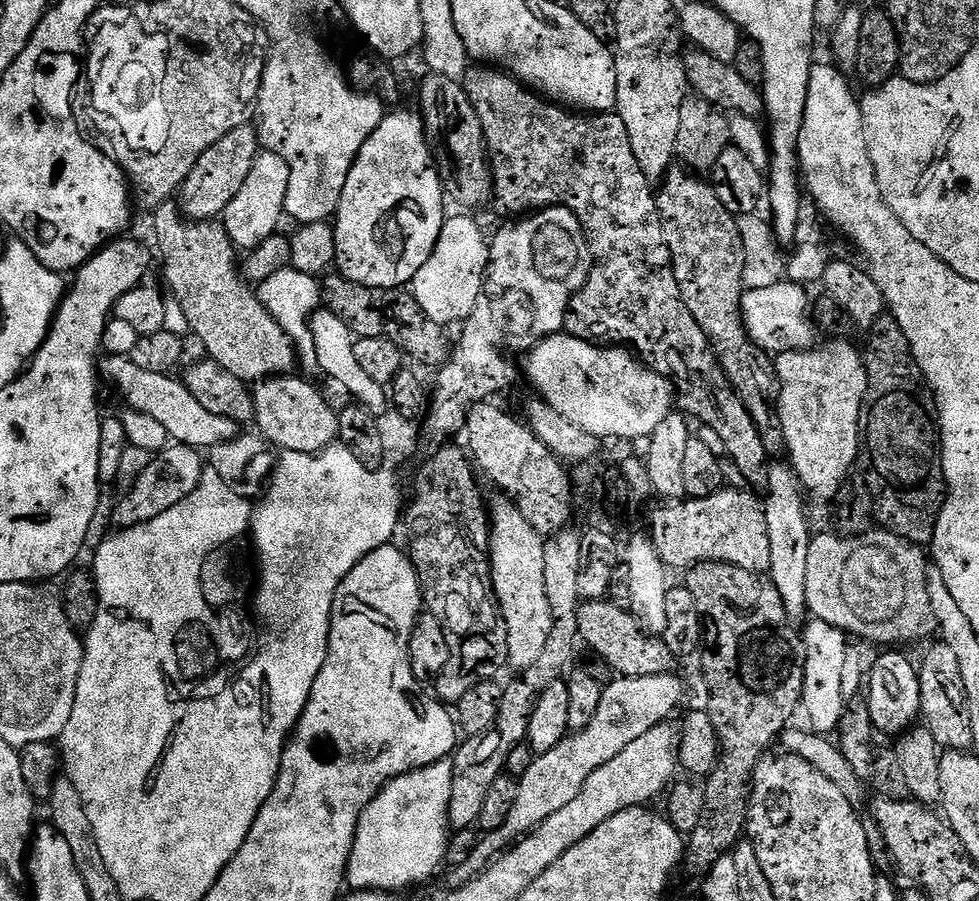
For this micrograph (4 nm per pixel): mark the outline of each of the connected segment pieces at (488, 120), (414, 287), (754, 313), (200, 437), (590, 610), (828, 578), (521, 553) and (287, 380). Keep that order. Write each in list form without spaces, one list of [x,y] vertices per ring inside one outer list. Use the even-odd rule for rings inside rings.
[[[472,66],[472,67],[469,67],[469,69],[468,69],[468,72],[467,72],[467,74],[466,74],[466,75],[464,75],[464,78],[463,78],[463,81],[462,81],[462,83],[463,83],[463,85],[464,85],[464,89],[465,89],[465,90],[466,90],[466,94],[467,94],[467,95],[468,95],[468,97],[469,97],[469,98],[470,98],[470,102],[471,102],[471,103],[472,103],[472,105],[473,105],[473,106],[474,106],[474,114],[478,114],[478,122],[482,122],[482,134],[483,134],[483,135],[484,135],[484,137],[485,137],[485,138],[486,138],[486,146],[487,146],[487,147],[488,147],[488,162],[489,162],[489,165],[490,165],[490,175],[491,175],[491,178],[492,178],[492,195],[493,195],[493,197],[494,197],[494,204],[497,204],[497,206],[498,206],[498,207],[500,207],[500,208],[501,208],[501,210],[502,210],[502,211],[504,211],[504,212],[509,212],[509,214],[510,214],[510,215],[512,215],[512,216],[509,216],[509,217],[512,217],[512,218],[516,218],[516,217],[519,217],[519,216],[520,216],[520,215],[521,215],[521,214],[531,214],[531,213],[533,213],[533,212],[535,212],[535,211],[537,211],[537,210],[539,210],[539,209],[542,209],[542,208],[569,208],[569,209],[570,209],[570,210],[571,210],[571,212],[573,212],[573,213],[574,213],[574,215],[575,215],[575,216],[576,216],[576,217],[577,217],[577,218],[578,218],[578,222],[579,222],[579,223],[580,223],[580,225],[581,225],[581,226],[582,226],[582,230],[583,230],[583,231],[584,231],[584,234],[585,234],[585,236],[587,236],[587,237],[588,237],[588,249],[589,249],[589,250],[591,250],[591,252],[592,252],[592,269],[591,269],[591,270],[590,270],[590,274],[589,274],[589,275],[588,275],[588,281],[586,281],[586,283],[584,283],[584,285],[583,285],[583,286],[582,286],[582,290],[578,290],[578,294],[574,294],[574,298],[573,298],[573,299],[572,299],[572,301],[571,301],[571,302],[570,302],[570,306],[569,306],[569,307],[568,307],[568,313],[567,313],[567,314],[566,314],[566,318],[565,318],[565,319],[564,319],[564,326],[563,326],[563,331],[564,331],[564,332],[565,332],[565,333],[567,333],[567,335],[570,335],[570,336],[573,336],[573,337],[574,337],[574,338],[578,338],[578,339],[579,339],[579,340],[590,340],[590,341],[593,341],[593,342],[603,342],[603,343],[604,343],[604,344],[605,344],[605,345],[608,345],[608,346],[627,346],[627,347],[628,347],[628,348],[629,348],[629,349],[632,349],[632,350],[634,350],[634,352],[635,352],[635,355],[636,355],[636,356],[637,356],[637,357],[639,357],[639,359],[641,359],[641,360],[643,360],[643,361],[644,361],[644,363],[645,363],[645,364],[647,364],[647,365],[648,365],[648,367],[649,367],[649,368],[652,368],[652,369],[653,369],[653,370],[655,370],[655,372],[656,372],[656,373],[658,373],[658,375],[659,375],[659,376],[665,376],[665,377],[666,377],[666,379],[668,379],[668,380],[669,380],[669,381],[670,381],[670,382],[671,382],[671,383],[672,383],[672,384],[673,384],[673,385],[674,385],[674,388],[675,388],[675,391],[676,391],[676,392],[677,392],[677,393],[679,393],[679,395],[680,395],[680,392],[681,392],[681,394],[682,394],[682,395],[684,395],[684,404],[685,404],[685,406],[686,406],[686,407],[688,407],[688,408],[693,408],[693,410],[694,410],[694,411],[696,411],[696,412],[697,412],[697,414],[698,414],[698,415],[700,415],[700,420],[701,420],[701,421],[700,421],[700,422],[699,422],[699,423],[700,423],[700,424],[701,424],[701,425],[704,425],[704,426],[707,426],[707,427],[708,427],[708,428],[709,428],[709,429],[710,429],[710,430],[714,430],[714,431],[715,431],[715,432],[717,432],[717,434],[718,434],[718,438],[722,438],[722,446],[723,446],[723,447],[724,447],[724,451],[725,451],[725,453],[726,453],[726,456],[727,456],[727,457],[728,457],[728,458],[729,458],[729,459],[731,459],[731,460],[732,460],[732,461],[733,461],[733,462],[734,462],[734,464],[735,464],[735,465],[736,465],[736,466],[738,466],[738,471],[739,471],[739,473],[740,473],[740,474],[742,474],[742,475],[743,475],[743,477],[744,477],[744,478],[746,478],[746,482],[747,482],[747,483],[748,483],[748,485],[749,485],[749,486],[751,486],[751,487],[752,487],[752,488],[753,488],[753,489],[756,489],[756,488],[760,488],[760,489],[763,489],[763,488],[764,488],[764,487],[765,487],[765,485],[767,485],[767,483],[768,483],[768,469],[769,469],[769,464],[770,464],[770,457],[769,457],[769,454],[768,454],[768,451],[767,451],[767,450],[766,450],[766,446],[762,446],[762,434],[758,434],[758,426],[754,426],[754,418],[750,418],[750,410],[746,410],[746,406],[742,406],[742,398],[738,398],[738,394],[737,394],[737,393],[736,393],[736,392],[735,392],[735,390],[734,390],[734,389],[732,389],[732,387],[731,387],[731,386],[730,386],[730,382],[729,382],[729,381],[728,381],[728,379],[727,379],[727,378],[726,378],[726,374],[725,374],[725,373],[724,373],[724,371],[723,371],[723,370],[722,370],[722,366],[721,366],[721,365],[720,365],[720,364],[717,364],[717,362],[716,362],[716,356],[715,356],[715,355],[714,355],[714,353],[713,353],[713,352],[712,352],[712,347],[711,347],[711,346],[710,346],[710,342],[709,342],[709,341],[708,341],[708,339],[707,339],[707,338],[706,338],[706,334],[702,334],[702,326],[698,326],[698,322],[694,322],[694,314],[690,314],[690,310],[686,310],[686,306],[685,306],[685,305],[684,305],[684,304],[681,304],[681,303],[678,303],[678,289],[677,289],[677,286],[676,286],[676,279],[675,279],[675,278],[674,278],[674,270],[673,270],[673,269],[672,269],[672,255],[671,255],[671,254],[670,254],[670,250],[669,250],[669,249],[668,249],[668,246],[667,246],[667,244],[665,244],[665,243],[664,243],[664,231],[663,231],[663,230],[662,230],[662,222],[661,222],[661,221],[660,221],[660,212],[659,212],[659,211],[658,211],[658,209],[657,209],[657,208],[656,208],[656,196],[655,196],[655,195],[654,195],[654,188],[653,188],[653,185],[652,185],[652,184],[651,184],[651,183],[650,183],[650,182],[649,182],[649,181],[648,181],[648,179],[647,179],[647,178],[646,178],[646,174],[642,174],[642,170],[641,170],[641,169],[640,169],[640,167],[639,167],[639,166],[638,166],[638,158],[634,158],[634,150],[633,150],[633,149],[632,149],[632,147],[631,147],[631,146],[630,146],[630,134],[626,134],[626,126],[625,126],[625,125],[624,125],[624,123],[623,123],[623,122],[622,122],[622,118],[621,118],[621,117],[620,117],[620,116],[617,116],[617,115],[616,115],[616,113],[615,113],[615,111],[610,111],[610,112],[597,112],[597,113],[595,113],[595,114],[577,114],[577,113],[576,113],[576,112],[575,112],[575,111],[572,111],[572,110],[569,110],[569,109],[567,109],[567,108],[565,108],[565,107],[563,107],[563,106],[561,106],[561,105],[559,105],[559,104],[557,104],[557,103],[555,103],[555,102],[549,102],[549,101],[548,101],[548,100],[547,100],[547,99],[545,99],[545,97],[544,97],[544,96],[543,96],[543,95],[540,95],[540,94],[537,94],[537,93],[536,93],[536,92],[535,92],[535,91],[532,91],[532,90],[529,90],[529,89],[528,89],[528,88],[527,88],[527,87],[525,87],[525,85],[523,85],[523,84],[521,84],[521,83],[520,83],[520,81],[519,81],[519,80],[517,80],[517,79],[516,79],[516,77],[515,77],[515,76],[513,76],[513,75],[511,75],[511,74],[509,74],[509,73],[507,73],[507,72],[505,72],[505,71],[503,71],[503,70],[497,70],[497,69],[496,69],[496,68],[495,68],[495,67],[492,67],[492,66]],[[648,296],[664,296],[664,304],[665,304],[665,306],[666,306],[666,307],[668,307],[668,308],[664,308],[664,304],[663,304],[663,302],[662,302],[662,301],[660,301],[660,300],[648,300]]]
[[[460,215],[464,216],[456,216],[453,220],[452,217],[445,219],[435,250],[422,266],[422,270],[418,270],[418,274],[410,285],[411,294],[418,302],[418,306],[422,306],[426,318],[430,318],[434,322],[445,326],[451,326],[451,324],[456,323],[456,325],[459,325],[467,320],[469,314],[474,310],[474,302],[478,302],[478,294],[482,294],[484,272],[488,268],[489,241],[486,239],[486,236],[484,240],[483,230],[468,217],[471,215]]]
[[[781,282],[761,289],[747,289],[740,300],[740,314],[748,337],[759,346],[765,354],[797,352],[811,348],[817,343],[818,324],[810,311],[810,296],[797,283]]]
[[[105,355],[99,361],[98,372],[104,376],[120,391],[120,396],[125,400],[127,407],[133,412],[145,412],[150,418],[157,419],[158,423],[166,429],[169,441],[185,444],[197,450],[210,450],[222,442],[230,442],[238,434],[238,426],[230,418],[222,418],[222,414],[210,414],[186,390],[183,379],[167,372],[151,372],[141,370],[134,366],[134,362],[126,356]]]
[[[611,599],[585,600],[578,610],[579,639],[584,640],[616,671],[617,677],[653,676],[672,672],[674,657],[659,636],[649,636],[627,607],[611,604]]]
[[[879,526],[860,536],[843,536],[832,530],[821,536],[819,533],[813,535],[806,561],[806,606],[815,619],[830,622],[830,626],[842,630],[849,637],[876,646],[892,646],[915,622],[916,607],[928,608],[929,567],[929,557],[921,545],[911,544]]]
[[[496,494],[490,500],[490,535],[488,538],[488,563],[492,591],[496,594],[496,603],[500,609],[500,618],[506,630],[506,646],[508,647],[509,669],[523,670],[534,666],[534,661],[542,654],[546,646],[546,638],[550,636],[550,602],[546,602],[546,581],[542,574],[546,566],[544,553],[545,537],[530,524],[522,514],[522,510],[513,500],[503,494]]]
[[[296,374],[269,376],[251,389],[256,410],[254,421],[259,435],[265,437],[269,445],[290,452],[323,452],[331,444],[337,443],[338,412],[328,405],[328,400],[308,380],[299,380]]]

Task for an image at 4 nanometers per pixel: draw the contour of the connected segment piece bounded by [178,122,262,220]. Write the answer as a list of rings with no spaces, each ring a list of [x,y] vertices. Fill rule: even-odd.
[[[246,122],[226,138],[218,138],[202,158],[190,170],[186,182],[181,186],[178,193],[178,207],[190,220],[216,220],[223,217],[226,206],[234,202],[234,197],[238,195],[238,190],[242,190],[242,182],[250,175],[250,166],[254,166],[254,158],[261,152],[260,137],[255,127],[251,128],[251,123]]]

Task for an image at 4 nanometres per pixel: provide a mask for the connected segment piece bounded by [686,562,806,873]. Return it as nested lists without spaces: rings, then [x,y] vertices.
[[[706,562],[705,564],[694,564],[687,569],[686,587],[690,594],[694,594],[694,602],[698,606],[700,623],[702,625],[702,651],[700,656],[700,668],[704,671],[704,684],[708,687],[708,705],[706,711],[710,722],[716,728],[716,737],[720,739],[720,759],[712,773],[706,777],[702,784],[704,794],[704,809],[702,810],[702,822],[687,837],[686,840],[686,864],[689,864],[694,871],[703,873],[705,869],[720,861],[720,857],[731,853],[732,849],[740,843],[746,832],[748,822],[748,795],[752,792],[752,772],[761,756],[769,751],[768,744],[777,743],[778,737],[793,723],[792,715],[798,712],[802,704],[802,693],[804,690],[804,671],[806,670],[806,650],[804,649],[804,638],[799,631],[794,629],[793,621],[789,620],[786,608],[782,602],[782,594],[772,585],[767,575],[750,570],[742,570],[738,566],[730,566],[723,562]]]

